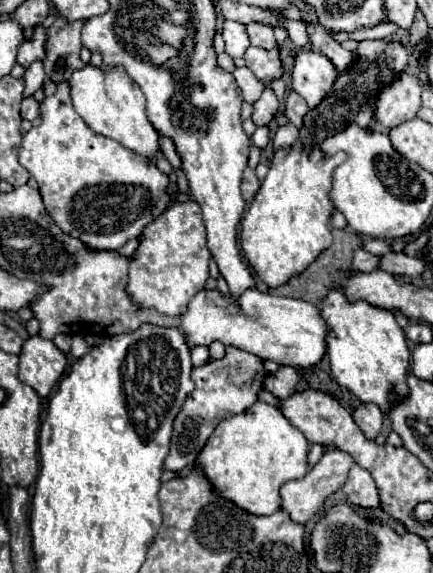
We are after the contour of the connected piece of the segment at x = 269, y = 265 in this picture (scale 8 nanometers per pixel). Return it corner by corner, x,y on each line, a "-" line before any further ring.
392,37
360,41
354,53
356,61
350,69
338,71
332,95
306,113
298,141
274,151
268,175
242,219
242,251
268,287
278,287
290,277
300,275
332,245
328,221
332,219
334,203
328,193
332,189
334,169
346,159
346,155
324,155
322,141
344,131
348,125
358,125
370,131
374,127
378,93
404,73
410,59
406,45

